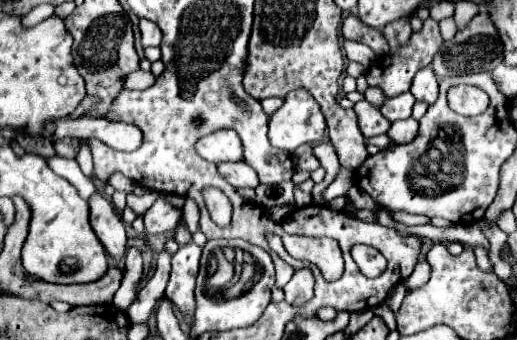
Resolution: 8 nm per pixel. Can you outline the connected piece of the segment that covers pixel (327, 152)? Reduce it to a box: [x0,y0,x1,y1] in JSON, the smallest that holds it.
[312,141,340,205]

